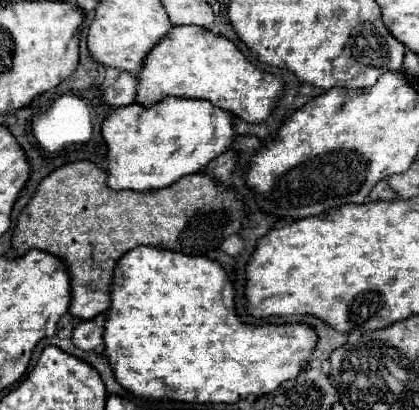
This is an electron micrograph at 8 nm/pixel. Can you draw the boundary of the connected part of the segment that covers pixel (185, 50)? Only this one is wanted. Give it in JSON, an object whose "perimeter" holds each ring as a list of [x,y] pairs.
{"perimeter":[[[174,26],[174,30],[152,48],[138,76],[140,96],[136,96],[136,102],[144,106],[152,106],[166,96],[204,98],[254,124],[264,122],[272,114],[272,108],[284,90],[284,80],[262,72],[244,58],[232,40],[212,34],[202,26]]]}

